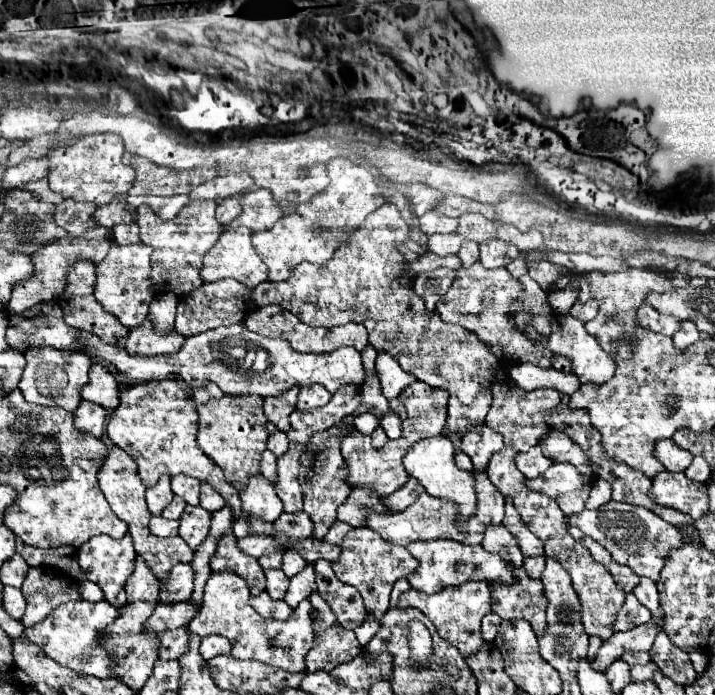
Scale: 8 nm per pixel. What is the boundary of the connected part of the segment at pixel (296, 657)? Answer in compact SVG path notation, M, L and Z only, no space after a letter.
M213 572L205 584L201 612L197 612L197 616L189 622L189 632L201 638L209 634L221 634L231 642L231 656L235 656L237 660L251 658L273 668L301 674L305 672L305 654L313 646L313 616L313 606L307 600L303 600L289 616L289 620L267 620L259 616L249 604L249 588L245 580L241 580L233 572Z

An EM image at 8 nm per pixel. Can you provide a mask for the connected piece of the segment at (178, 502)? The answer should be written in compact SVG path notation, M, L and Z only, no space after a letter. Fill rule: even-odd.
M175 496L173 502L165 508L165 512L163 512L161 516L163 516L163 518L169 518L169 520L179 520L181 514L183 514L183 510L185 510L185 506L187 506L187 502L181 500L179 496Z

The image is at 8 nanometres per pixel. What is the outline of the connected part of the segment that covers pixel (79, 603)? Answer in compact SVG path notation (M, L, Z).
M71 600L61 606L57 606L43 622L35 624L33 628L25 630L27 640L37 644L45 656L53 658L65 668L71 668L81 674L89 674L95 678L111 678L113 676L113 662L109 660L109 652L103 648L103 636L109 624L113 624L117 618L117 608L101 602L85 602L85 600Z

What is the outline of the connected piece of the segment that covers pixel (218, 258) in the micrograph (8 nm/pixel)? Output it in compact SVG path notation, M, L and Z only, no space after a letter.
M227 228L221 238L217 240L217 244L209 250L209 256L205 256L203 260L203 268L201 268L201 278L203 282L217 282L223 278L235 278L243 284L247 284L249 288L255 288L257 284L267 280L267 268L263 264L263 260L259 258L253 242L251 242L251 230L249 228Z

